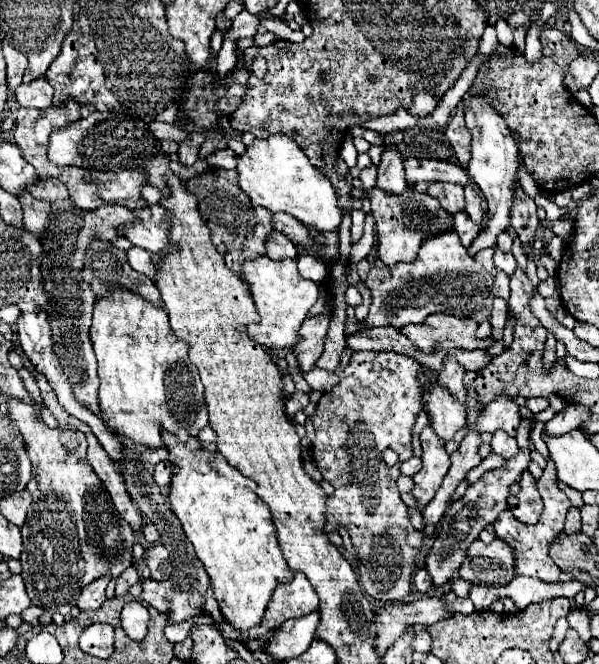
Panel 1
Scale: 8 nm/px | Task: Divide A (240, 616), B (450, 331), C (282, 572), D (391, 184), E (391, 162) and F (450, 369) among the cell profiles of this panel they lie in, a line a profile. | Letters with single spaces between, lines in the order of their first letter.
A C
B
D E
F

